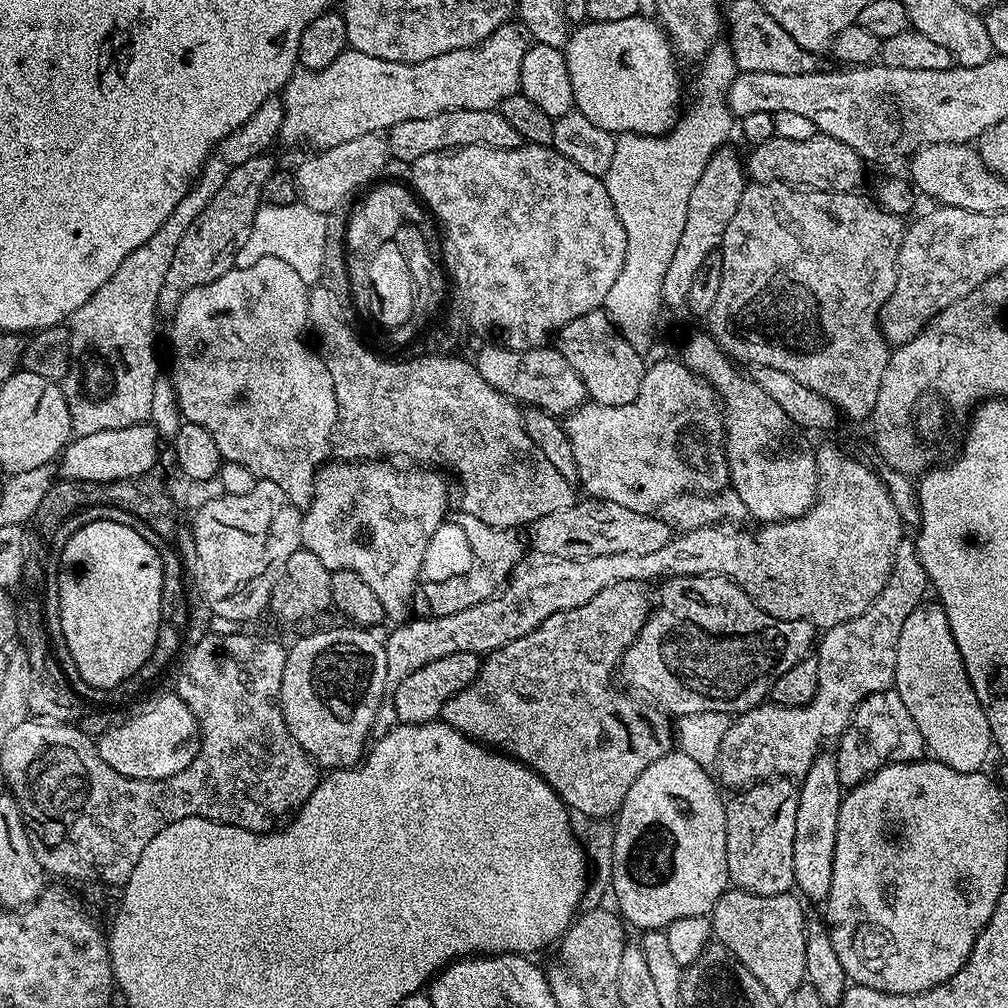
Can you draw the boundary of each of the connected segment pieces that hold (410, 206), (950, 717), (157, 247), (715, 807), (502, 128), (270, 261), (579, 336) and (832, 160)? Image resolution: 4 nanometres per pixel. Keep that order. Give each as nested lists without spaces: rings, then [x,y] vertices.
[[[379,184],[369,187],[359,197],[361,200],[350,208],[348,225],[344,231],[344,257],[348,267],[348,281],[352,287],[350,296],[353,301],[356,299],[360,306],[368,305],[372,297],[370,294],[370,258],[374,258],[374,250],[378,250],[378,246],[382,246],[386,241],[392,240],[398,226],[416,224],[428,234],[431,233],[433,224],[425,205],[417,199],[411,187],[403,188],[400,184]]]
[[[921,601],[902,626],[894,690],[910,711],[927,751],[935,759],[959,772],[977,772],[985,767],[983,764],[994,746],[992,731],[966,674],[949,619],[937,601]]]
[[[279,95],[271,96],[257,112],[250,117],[241,128],[231,132],[222,142],[218,142],[208,155],[208,161],[195,177],[188,193],[174,206],[174,210],[166,218],[166,222],[142,246],[133,248],[132,253],[124,259],[122,266],[114,270],[114,278],[106,282],[86,301],[80,309],[70,317],[68,328],[68,354],[71,363],[64,375],[62,387],[66,406],[70,410],[72,431],[76,436],[98,434],[98,430],[122,430],[135,424],[147,424],[150,420],[150,402],[154,398],[154,382],[158,378],[156,372],[156,352],[152,343],[156,340],[156,316],[160,302],[160,291],[166,278],[166,270],[170,270],[170,262],[174,259],[174,250],[178,250],[178,242],[182,242],[182,234],[190,230],[194,218],[206,210],[210,198],[222,190],[222,182],[230,178],[230,174],[242,162],[250,162],[250,158],[263,156],[269,151],[272,143],[277,143],[280,127],[284,125],[284,102]]]
[[[679,750],[668,752],[658,762],[650,762],[634,778],[634,786],[626,790],[626,798],[614,820],[616,833],[610,863],[615,907],[631,927],[633,924],[639,930],[664,930],[678,918],[708,916],[720,895],[729,891],[726,800],[719,791],[713,773]]]
[[[446,110],[442,114],[430,114],[430,118],[410,118],[410,122],[398,122],[398,126],[387,129],[388,151],[393,161],[401,160],[404,166],[410,166],[418,158],[435,152],[450,152],[453,148],[466,146],[490,146],[494,150],[510,150],[520,147],[522,141],[518,130],[506,122],[499,110]]]
[[[258,258],[258,262],[254,262],[254,266],[246,266],[245,268],[234,267],[226,274],[222,274],[222,278],[218,278],[214,282],[209,284],[200,284],[197,288],[192,288],[188,292],[185,292],[180,303],[175,305],[172,316],[172,373],[170,373],[170,379],[172,382],[172,389],[176,395],[176,401],[180,407],[181,417],[187,423],[197,424],[202,426],[202,430],[210,430],[210,434],[214,438],[214,442],[218,442],[218,450],[221,457],[227,462],[238,462],[248,467],[257,478],[261,480],[269,480],[274,482],[274,486],[282,486],[282,490],[286,490],[286,494],[290,498],[290,502],[294,502],[294,506],[298,509],[309,508],[312,505],[312,485],[316,483],[316,474],[320,471],[322,465],[329,459],[330,445],[332,443],[332,432],[336,428],[336,415],[338,414],[338,402],[334,398],[334,381],[330,379],[330,370],[326,370],[324,360],[320,357],[319,351],[313,350],[303,340],[304,332],[306,336],[306,329],[309,327],[308,322],[308,294],[310,288],[302,282],[302,278],[298,278],[298,273],[290,266],[286,266],[286,262],[282,262],[282,258]]]
[[[597,310],[574,318],[565,328],[560,329],[554,340],[555,347],[574,366],[578,378],[582,378],[584,390],[589,401],[602,406],[626,406],[638,398],[642,386],[646,360],[641,353],[630,346],[620,336],[620,331],[612,325],[607,312]]]
[[[817,134],[814,138],[806,138],[806,142],[794,142],[794,138],[782,138],[777,135],[770,138],[770,142],[755,145],[749,152],[752,153],[746,156],[746,176],[749,181],[757,184],[782,182],[823,192],[856,192],[859,184],[864,180],[866,161],[853,148],[846,146],[846,142],[838,142],[838,138],[830,138],[823,134]]]

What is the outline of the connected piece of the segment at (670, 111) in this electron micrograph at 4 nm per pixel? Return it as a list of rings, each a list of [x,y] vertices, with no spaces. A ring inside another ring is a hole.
[[[647,15],[631,16],[630,18],[622,18],[622,22],[584,22],[579,25],[580,28],[571,33],[567,44],[564,45],[562,51],[566,58],[566,70],[570,72],[570,86],[574,90],[574,108],[575,111],[581,112],[586,118],[590,118],[590,122],[594,122],[594,126],[602,126],[602,130],[613,134],[622,132],[633,132],[639,136],[663,136],[664,133],[672,129],[672,125],[678,119],[678,109],[680,104],[680,72],[676,69],[678,65],[678,57],[673,49],[672,43],[668,40],[668,36],[664,33],[663,28],[655,19],[649,18]]]

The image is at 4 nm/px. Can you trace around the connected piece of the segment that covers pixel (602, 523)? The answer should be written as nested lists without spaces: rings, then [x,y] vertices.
[[[577,499],[566,510],[546,514],[531,525],[532,544],[539,555],[557,560],[581,560],[602,554],[651,554],[673,539],[674,529],[655,515],[626,510],[618,502]]]

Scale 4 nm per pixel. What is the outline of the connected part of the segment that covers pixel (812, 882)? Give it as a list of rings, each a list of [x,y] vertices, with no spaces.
[[[821,751],[820,755],[814,758],[810,770],[802,778],[798,791],[800,793],[798,814],[794,822],[794,878],[796,879],[794,888],[805,901],[824,902],[830,894],[832,867],[834,866],[834,842],[838,830],[836,819],[842,799],[838,766],[835,755],[831,751]]]

